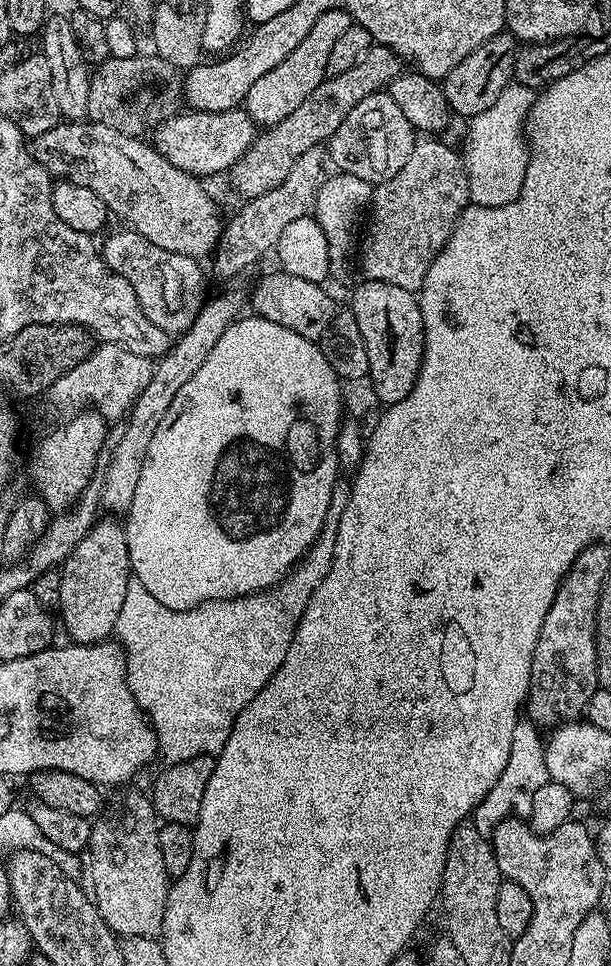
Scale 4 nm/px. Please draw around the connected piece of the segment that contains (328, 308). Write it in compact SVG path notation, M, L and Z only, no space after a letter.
M283 270L275 271L266 273L257 282L256 289L251 289L251 311L270 322L278 322L278 326L286 326L286 330L294 330L294 334L302 334L302 338L319 341L338 311L337 305L332 305L327 287L306 282L306 278L294 278L294 274Z

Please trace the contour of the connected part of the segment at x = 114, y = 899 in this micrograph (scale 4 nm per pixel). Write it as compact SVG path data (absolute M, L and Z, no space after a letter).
M128 792L124 796L124 817L121 820L100 818L92 825L90 842L86 849L86 872L92 875L92 888L96 909L109 928L121 937L161 935L164 927L164 903L168 897L170 877L162 862L162 850L158 846L158 817L151 799L140 792Z

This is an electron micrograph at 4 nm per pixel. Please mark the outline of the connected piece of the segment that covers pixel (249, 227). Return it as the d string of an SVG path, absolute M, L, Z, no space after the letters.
M323 147L306 150L306 154L302 154L302 158L298 158L298 162L294 162L290 174L286 174L285 180L279 186L274 186L274 190L266 190L266 194L262 194L258 198L244 200L241 203L240 213L229 224L227 221L220 243L216 245L215 253L210 260L212 272L218 279L232 280L239 272L246 271L255 260L262 259L267 252L269 255L275 249L278 238L282 238L282 230L286 230L286 226L290 226L290 222L295 222L297 218L309 215L313 211L318 190L326 179L324 160L326 164L326 152Z

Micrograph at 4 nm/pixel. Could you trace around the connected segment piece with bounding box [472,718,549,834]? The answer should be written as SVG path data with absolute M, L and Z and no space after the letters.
M522 718L515 724L510 760L506 764L506 769L472 815L473 823L480 832L491 833L497 825L510 817L526 818L530 812L531 803L534 802L535 791L549 783L544 756L545 743L542 736L540 740L538 731L540 731L539 727L528 718Z

